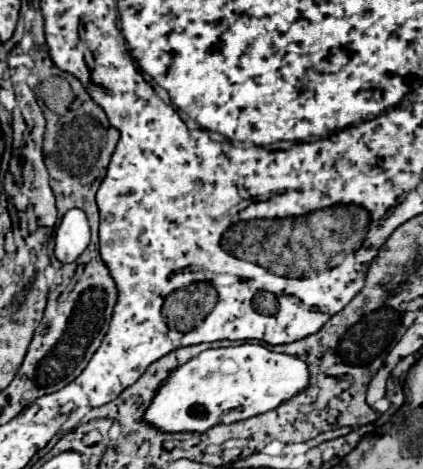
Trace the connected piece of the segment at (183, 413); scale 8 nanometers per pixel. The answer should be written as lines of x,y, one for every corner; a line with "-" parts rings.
260,344
208,348
198,356
190,358
186,364
180,364
178,368
172,368
168,372
168,378
158,386
154,400
142,414
142,422
152,428
158,428
158,432
170,432
170,434
206,432
208,428
218,424
232,424
232,422
246,420
250,416
270,412
280,404
284,404
286,400
292,400
298,392
306,392
308,384
310,384
310,366
298,356
280,354

